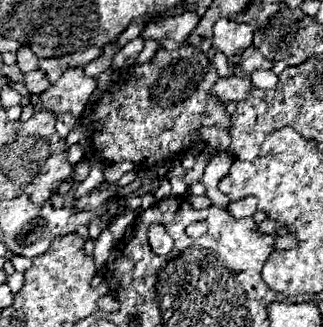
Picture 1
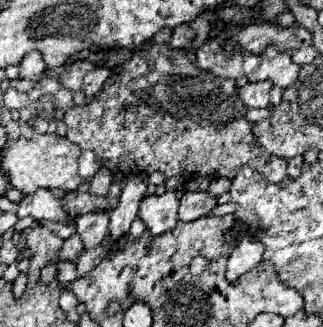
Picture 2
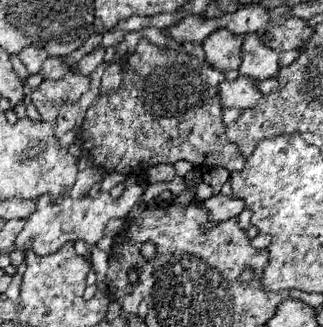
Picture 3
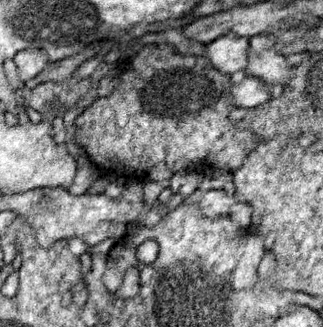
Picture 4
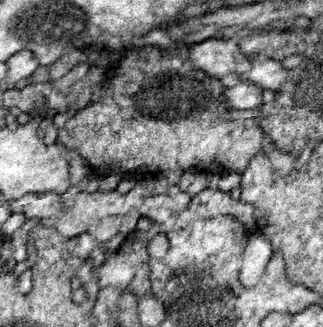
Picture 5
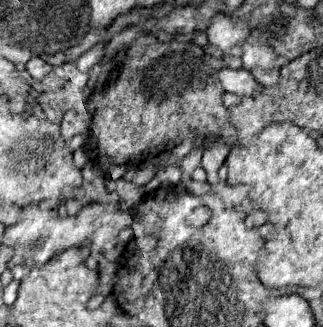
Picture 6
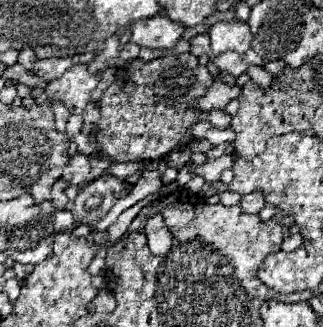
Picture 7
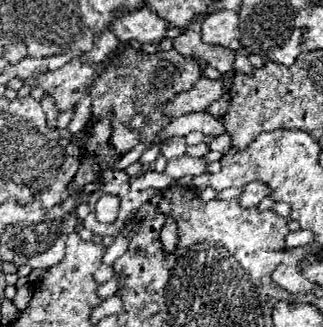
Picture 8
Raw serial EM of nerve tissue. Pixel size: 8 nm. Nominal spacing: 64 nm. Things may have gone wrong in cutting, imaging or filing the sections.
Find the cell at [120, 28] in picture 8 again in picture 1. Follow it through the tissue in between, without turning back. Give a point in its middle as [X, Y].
[179, 28]

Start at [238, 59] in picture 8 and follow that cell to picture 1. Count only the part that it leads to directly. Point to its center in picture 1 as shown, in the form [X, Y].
[265, 80]

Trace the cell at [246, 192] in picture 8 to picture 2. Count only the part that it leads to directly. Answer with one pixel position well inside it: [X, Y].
[192, 206]

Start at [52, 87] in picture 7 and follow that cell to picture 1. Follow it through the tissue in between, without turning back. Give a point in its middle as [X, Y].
[72, 95]

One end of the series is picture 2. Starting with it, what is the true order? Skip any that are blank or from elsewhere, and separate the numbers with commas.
2, 5, 4, 3, 6, 1, 7, 8

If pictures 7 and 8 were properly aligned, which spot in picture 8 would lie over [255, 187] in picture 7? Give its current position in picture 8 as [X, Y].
[244, 182]

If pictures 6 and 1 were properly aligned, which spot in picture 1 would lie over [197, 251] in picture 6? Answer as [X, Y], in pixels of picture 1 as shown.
[198, 260]

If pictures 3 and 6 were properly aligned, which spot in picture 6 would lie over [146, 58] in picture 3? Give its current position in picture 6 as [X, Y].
[145, 50]

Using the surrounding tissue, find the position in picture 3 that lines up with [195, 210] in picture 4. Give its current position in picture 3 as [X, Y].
[196, 214]

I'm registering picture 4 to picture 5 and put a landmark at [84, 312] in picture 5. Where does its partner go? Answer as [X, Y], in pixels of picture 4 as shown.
[73, 316]

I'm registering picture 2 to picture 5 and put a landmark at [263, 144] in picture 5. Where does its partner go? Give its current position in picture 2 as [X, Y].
[254, 147]

